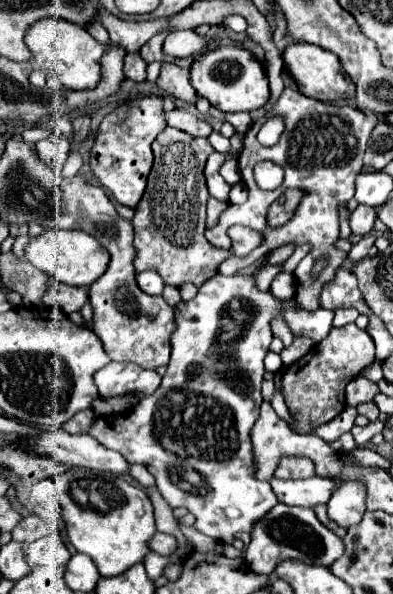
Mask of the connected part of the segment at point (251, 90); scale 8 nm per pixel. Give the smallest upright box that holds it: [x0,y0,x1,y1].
[191,45,269,111]

